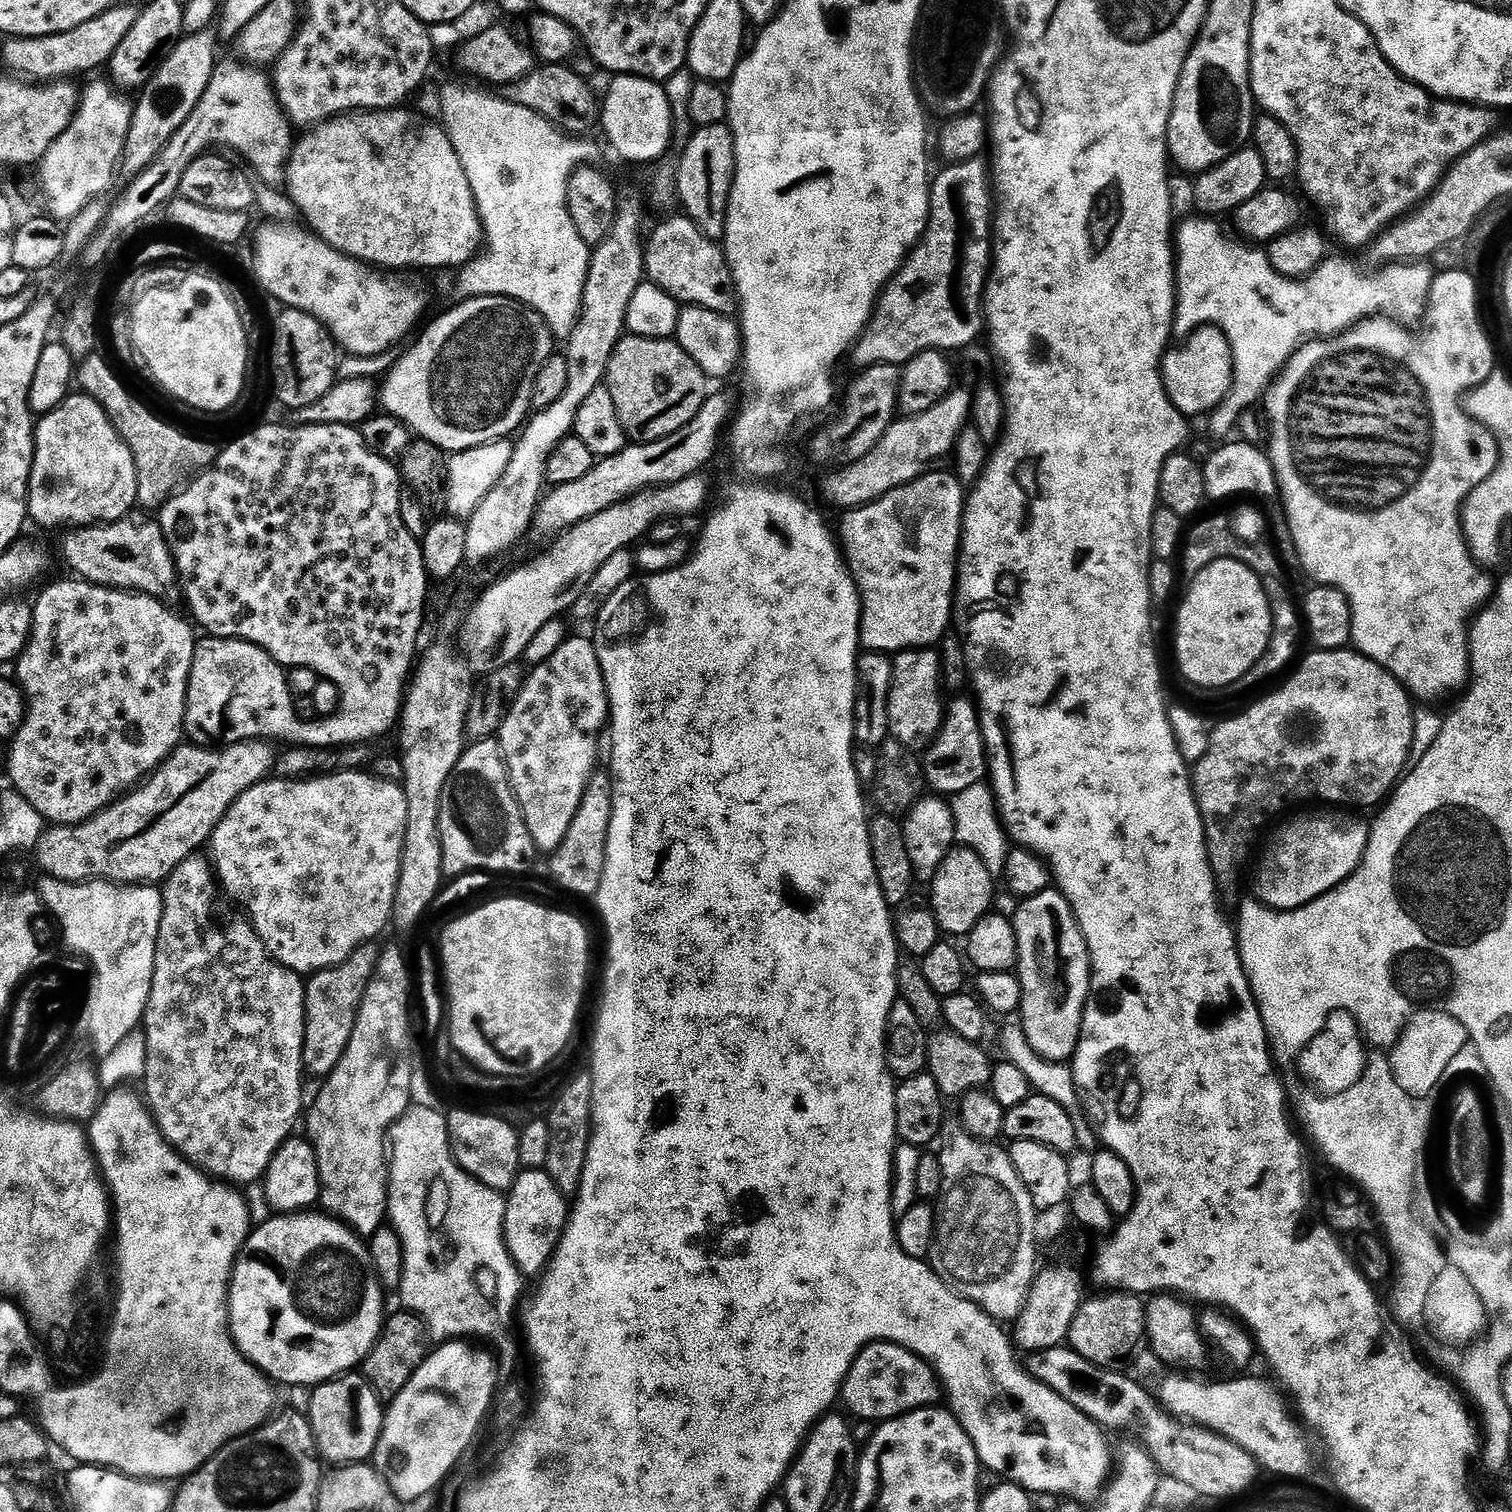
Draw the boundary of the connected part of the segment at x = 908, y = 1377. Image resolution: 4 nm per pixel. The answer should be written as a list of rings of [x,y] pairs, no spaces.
[[[876,1341],[856,1356],[844,1380],[840,1398],[854,1415],[880,1424],[916,1408],[937,1405],[942,1398],[942,1388],[939,1377],[920,1356],[897,1344]]]

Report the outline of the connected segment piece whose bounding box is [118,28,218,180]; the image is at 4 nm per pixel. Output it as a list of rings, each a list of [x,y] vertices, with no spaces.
[[[211,29],[189,33],[179,39],[164,56],[167,56],[164,62],[157,65],[133,107],[127,142],[118,165],[121,177],[131,180],[143,173],[185,122],[215,72],[216,46],[217,35]]]

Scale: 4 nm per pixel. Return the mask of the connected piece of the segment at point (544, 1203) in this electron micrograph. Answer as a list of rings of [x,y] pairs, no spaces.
[[[524,1168],[512,1183],[506,1203],[503,1236],[508,1253],[525,1277],[537,1277],[547,1268],[556,1243],[561,1238],[562,1229],[567,1224],[570,1208],[566,1203],[566,1196],[547,1170]]]

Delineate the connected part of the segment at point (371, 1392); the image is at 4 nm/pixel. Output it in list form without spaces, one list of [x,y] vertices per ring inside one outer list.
[[[360,1374],[337,1376],[335,1380],[315,1385],[311,1392],[306,1417],[312,1424],[319,1455],[332,1466],[367,1461],[375,1453],[380,1431],[384,1428],[386,1408],[380,1393]]]

